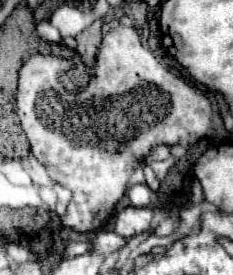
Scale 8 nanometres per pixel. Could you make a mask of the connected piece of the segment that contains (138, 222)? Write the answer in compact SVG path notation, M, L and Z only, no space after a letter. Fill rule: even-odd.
M127 207L127 209L123 209L123 211L119 211L115 215L113 229L115 229L117 235L121 235L127 241L131 241L133 237L149 231L151 217L153 215L151 215L149 207L143 207L143 209L139 209L139 207Z

